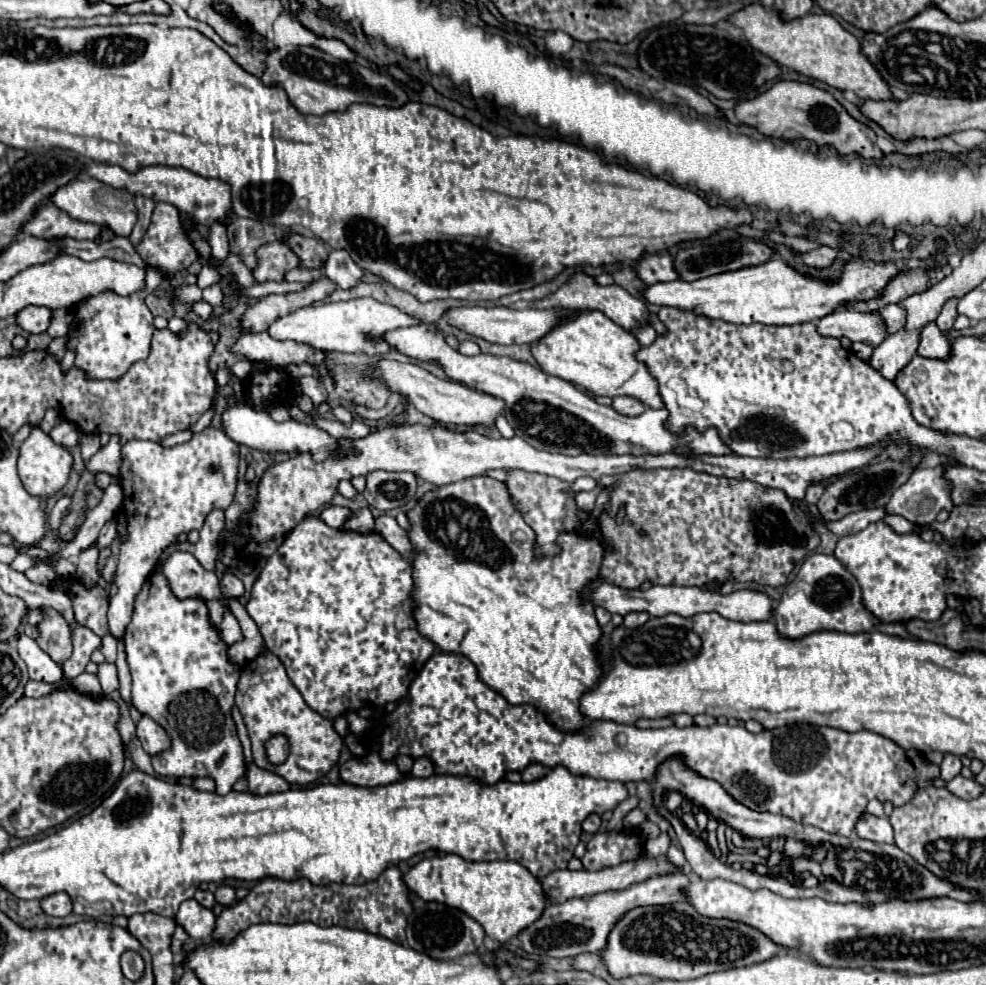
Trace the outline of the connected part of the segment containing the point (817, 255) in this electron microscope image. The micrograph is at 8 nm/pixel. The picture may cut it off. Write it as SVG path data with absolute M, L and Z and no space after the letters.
M818 246L814 250L808 250L804 254L800 254L802 262L810 268L816 268L816 270L824 270L824 268L830 268L832 262L838 258L838 248L830 248L830 246Z

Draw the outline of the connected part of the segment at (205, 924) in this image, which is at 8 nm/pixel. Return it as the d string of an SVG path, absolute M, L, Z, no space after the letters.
M194 898L186 900L180 904L180 910L176 914L176 920L180 926L186 928L186 932L190 934L190 938L194 942L206 940L212 936L214 928L216 928L216 916L210 908L200 906Z

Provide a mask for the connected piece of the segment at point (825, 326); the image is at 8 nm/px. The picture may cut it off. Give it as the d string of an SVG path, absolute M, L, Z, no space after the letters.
M834 310L816 320L816 332L828 338L846 336L852 342L864 342L878 346L888 334L880 314L860 314L856 310Z

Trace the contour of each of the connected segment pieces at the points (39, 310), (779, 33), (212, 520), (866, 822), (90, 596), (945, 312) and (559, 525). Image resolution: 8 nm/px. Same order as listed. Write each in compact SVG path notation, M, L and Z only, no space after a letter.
M26 306L24 310L20 310L16 314L16 324L20 328L24 328L26 332L40 334L40 332L46 332L48 330L50 316L52 316L52 312L48 308L42 308L42 306Z
M752 4L730 16L730 24L744 30L748 42L798 74L826 82L838 90L852 90L864 100L892 100L890 86L882 80L872 62L862 54L862 46L856 36L844 30L830 14L806 14L802 18L784 22L774 10L766 10L760 4Z
M214 510L202 530L200 530L200 540L198 544L172 544L170 548L166 548L164 552L172 552L172 548L180 548L186 550L190 554L194 554L198 558L198 562L206 568L206 570L214 570L214 562L218 558L218 550L220 550L220 532L224 530L224 512L222 510Z
M864 814L858 820L856 836L864 838L864 840L872 840L872 842L884 842L884 844L894 842L894 832L892 832L890 820L888 818L876 818L870 814Z
M72 580L72 588L68 588L68 596L74 602L74 614L78 624L92 628L98 636L108 634L108 596L104 588L96 586L86 590L78 580Z
M948 300L948 304L942 308L940 316L936 318L936 326L938 326L940 330L950 330L950 328L952 328L952 324L954 324L954 320L956 320L956 316L958 316L956 306L958 306L958 300Z
M510 470L510 478L506 480L508 490L512 492L514 504L524 512L524 520L532 526L536 532L536 554L540 556L554 556L560 552L556 546L556 536L560 532L578 532L578 522L576 522L576 502L574 496L566 494L568 482L550 478L550 476L540 476L540 474L530 474L530 472L520 472L520 470Z

